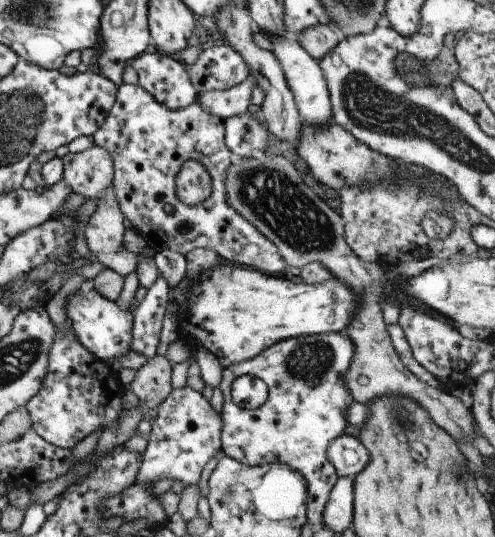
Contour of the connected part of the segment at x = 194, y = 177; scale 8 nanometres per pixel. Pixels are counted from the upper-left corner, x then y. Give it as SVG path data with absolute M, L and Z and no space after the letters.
M192 159L183 162L175 176L175 193L180 202L192 206L202 202L211 191L207 170Z

